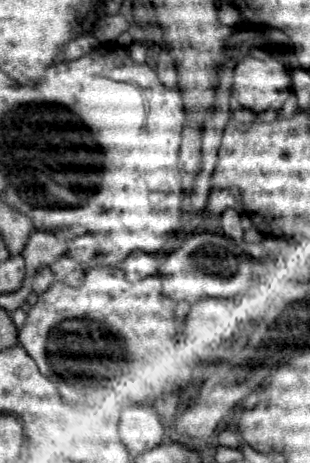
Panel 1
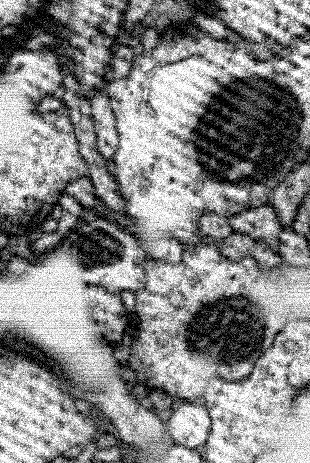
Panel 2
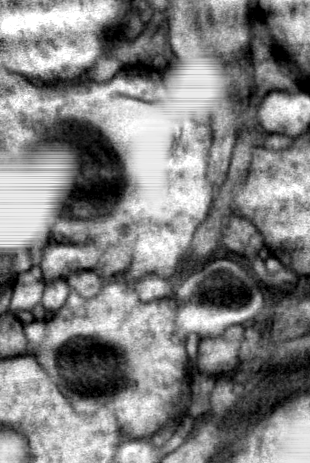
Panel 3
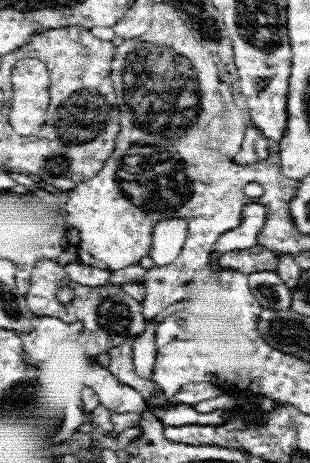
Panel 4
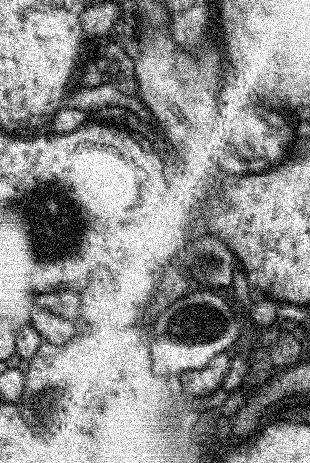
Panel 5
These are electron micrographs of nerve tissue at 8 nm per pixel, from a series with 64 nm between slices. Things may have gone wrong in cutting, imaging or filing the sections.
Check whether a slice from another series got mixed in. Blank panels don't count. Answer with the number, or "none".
4

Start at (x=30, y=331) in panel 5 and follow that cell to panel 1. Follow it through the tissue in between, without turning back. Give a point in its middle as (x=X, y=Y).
(x=45, y=279)

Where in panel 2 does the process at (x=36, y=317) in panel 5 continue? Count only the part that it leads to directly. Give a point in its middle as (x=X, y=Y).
(x=234, y=247)

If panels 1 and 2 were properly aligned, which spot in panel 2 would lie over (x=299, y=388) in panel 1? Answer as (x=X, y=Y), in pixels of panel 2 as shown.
(x=30, y=395)

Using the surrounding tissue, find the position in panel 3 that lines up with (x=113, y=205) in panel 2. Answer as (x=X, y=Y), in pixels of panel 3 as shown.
(x=209, y=244)

